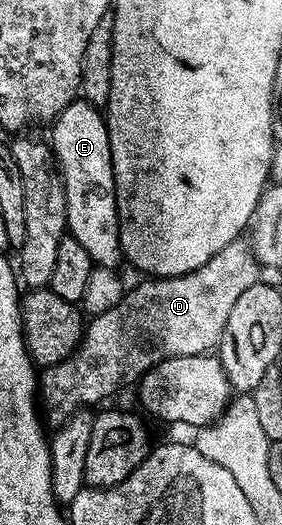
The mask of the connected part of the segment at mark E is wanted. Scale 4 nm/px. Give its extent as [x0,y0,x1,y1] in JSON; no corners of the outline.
[49,99,124,266]

